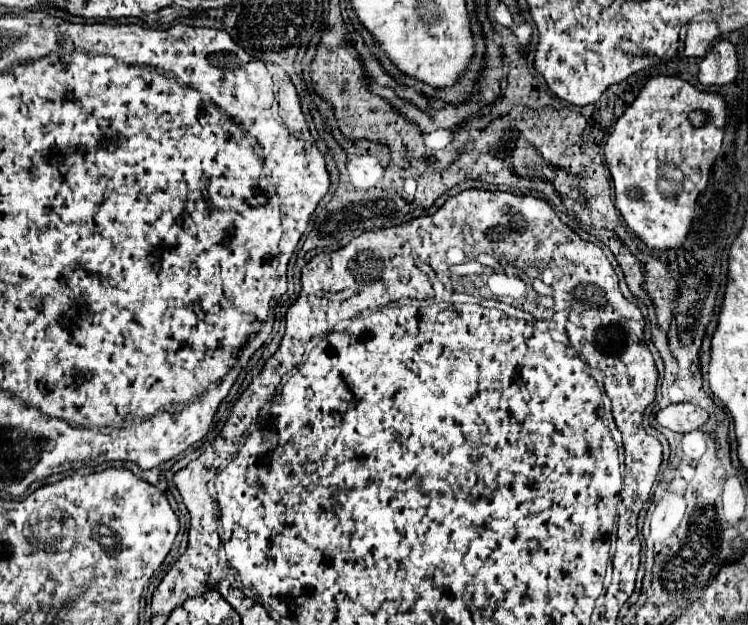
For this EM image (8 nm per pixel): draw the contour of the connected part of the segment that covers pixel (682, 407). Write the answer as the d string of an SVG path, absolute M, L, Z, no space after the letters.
M671 403L669 407L657 411L655 421L661 427L667 427L677 433L689 433L705 425L709 419L709 413L693 403Z

